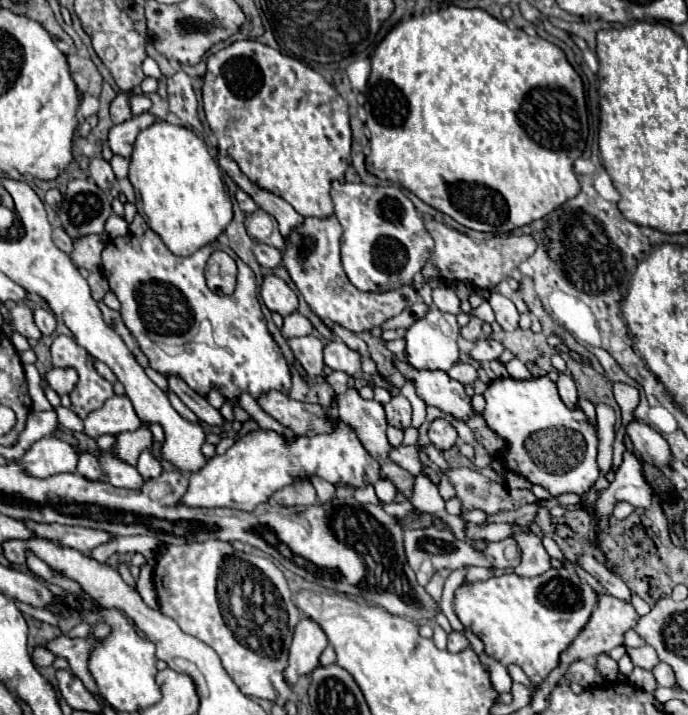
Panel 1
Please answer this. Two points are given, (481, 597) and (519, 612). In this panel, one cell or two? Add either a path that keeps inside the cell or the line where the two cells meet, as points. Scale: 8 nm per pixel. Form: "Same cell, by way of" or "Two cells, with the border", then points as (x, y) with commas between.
Same cell, by way of (500, 607)

